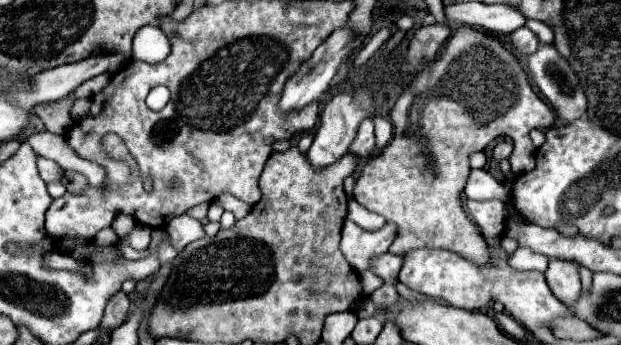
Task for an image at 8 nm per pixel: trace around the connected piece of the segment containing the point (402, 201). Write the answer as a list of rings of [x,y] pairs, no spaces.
[[[458,25],[458,27],[454,29],[454,33],[448,37],[448,41],[444,43],[444,47],[442,47],[442,51],[438,53],[438,57],[436,57],[426,69],[418,71],[418,73],[412,77],[412,81],[404,87],[402,95],[398,97],[398,101],[394,103],[394,107],[392,107],[392,111],[390,111],[390,117],[392,117],[392,125],[394,125],[394,135],[392,135],[390,143],[388,143],[376,157],[368,159],[368,163],[362,167],[360,179],[356,181],[354,199],[356,199],[362,207],[366,207],[368,211],[382,215],[388,223],[394,223],[394,225],[396,225],[398,233],[396,233],[394,243],[392,243],[390,249],[388,249],[390,253],[394,253],[394,255],[404,255],[406,251],[416,249],[416,247],[440,247],[440,249],[454,251],[454,253],[458,253],[458,255],[470,259],[470,261],[476,263],[476,265],[486,265],[486,261],[488,261],[488,247],[486,247],[486,241],[482,239],[478,227],[466,217],[464,207],[462,207],[462,199],[460,199],[460,197],[462,197],[462,191],[464,191],[464,185],[466,185],[466,179],[468,179],[468,173],[470,173],[470,155],[476,153],[476,151],[486,149],[486,145],[492,143],[496,137],[510,137],[510,139],[514,141],[515,146],[515,158],[509,158],[512,172],[515,175],[520,175],[530,171],[530,169],[534,167],[534,151],[536,151],[536,147],[532,145],[528,133],[530,133],[530,129],[548,129],[548,127],[554,123],[554,113],[552,113],[552,109],[550,109],[544,101],[540,101],[540,97],[532,91],[532,87],[530,87],[530,83],[528,83],[528,75],[526,75],[526,71],[522,69],[518,57],[516,57],[512,51],[508,51],[506,45],[504,45],[498,37],[494,37],[494,35],[486,33],[486,31],[480,31],[480,29],[476,29],[476,27]]]

